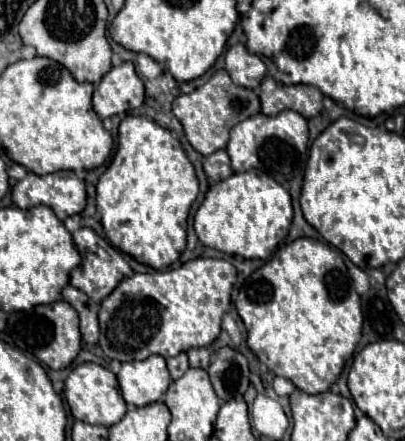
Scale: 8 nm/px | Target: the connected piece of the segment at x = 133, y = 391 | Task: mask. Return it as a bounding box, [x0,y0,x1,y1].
[118,356,170,408]

